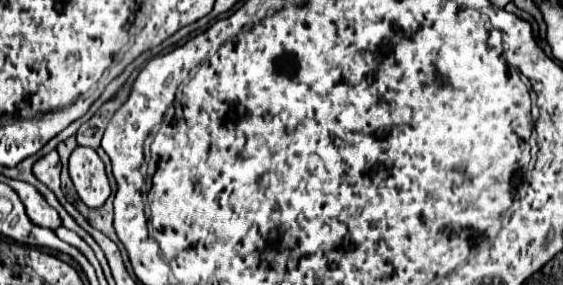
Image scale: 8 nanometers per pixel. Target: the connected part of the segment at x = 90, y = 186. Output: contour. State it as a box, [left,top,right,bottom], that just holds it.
[69,146,111,208]

